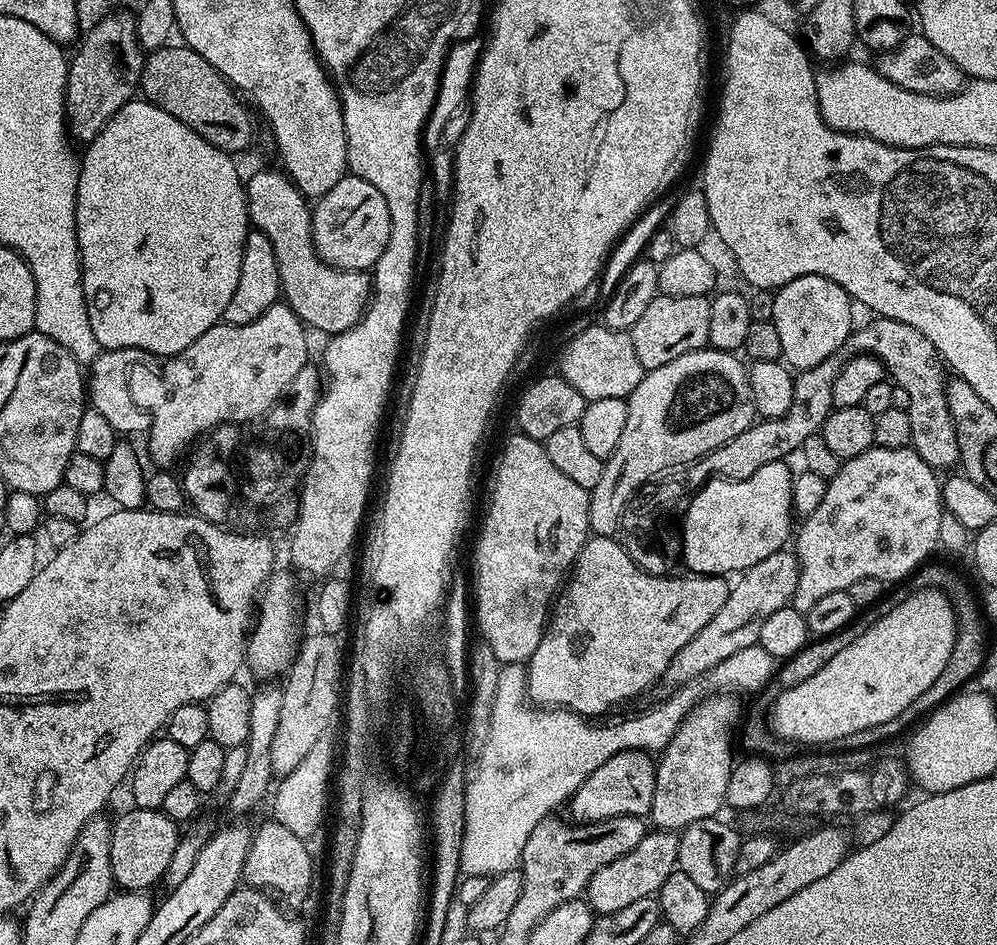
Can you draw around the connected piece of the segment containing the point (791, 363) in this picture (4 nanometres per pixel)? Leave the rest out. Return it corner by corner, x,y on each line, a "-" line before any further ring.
806,274
786,282
774,292
772,324
778,326
778,338
782,342
782,360
797,373
826,362
838,352
854,331
852,324
854,301
838,282
822,278
818,274

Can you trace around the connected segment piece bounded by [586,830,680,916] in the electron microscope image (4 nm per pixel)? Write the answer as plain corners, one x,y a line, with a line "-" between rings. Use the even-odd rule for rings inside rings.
645,831
642,842
630,850
630,854
622,854
622,858
614,858
594,878
590,878
586,889
586,899
593,913
605,916
614,914
614,910
622,910
630,906
630,902
638,902
638,898
656,896
662,882
670,878
670,874
678,868
679,835
675,831

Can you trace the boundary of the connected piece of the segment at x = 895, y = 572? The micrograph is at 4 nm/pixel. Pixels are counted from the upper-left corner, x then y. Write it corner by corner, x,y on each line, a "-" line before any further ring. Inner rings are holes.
873,446
870,450
866,450
862,454
858,454
854,458
843,461
838,470
838,474
834,474
834,478
828,481
826,486
826,494
822,498
822,503
818,505
818,510
814,510
814,514
803,517
801,526
794,536
794,551
796,560
800,564
800,573
798,574
798,586
792,595
791,607
797,608
799,612
808,613
810,606
815,606
825,594
834,594
835,592
847,592
850,586
854,586
854,582
858,582
858,578
878,578
885,582
900,582
908,578
922,564
929,559
928,556
932,551
937,551
939,545
939,527
941,519
945,512
942,503
942,480
937,469
932,468
926,462
922,462
922,458
918,458
918,454
909,446
907,448
877,448

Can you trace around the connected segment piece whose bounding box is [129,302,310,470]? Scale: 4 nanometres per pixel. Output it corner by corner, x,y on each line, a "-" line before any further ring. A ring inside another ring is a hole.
277,302
249,324
214,325
202,338
190,342
186,350
167,357
161,372
141,362
133,363
129,367
129,390
151,420
146,439
148,452
156,463
153,465
160,470
171,469
180,455
183,457
213,430
267,417
290,382
294,382
298,370
309,363
307,334
294,310

